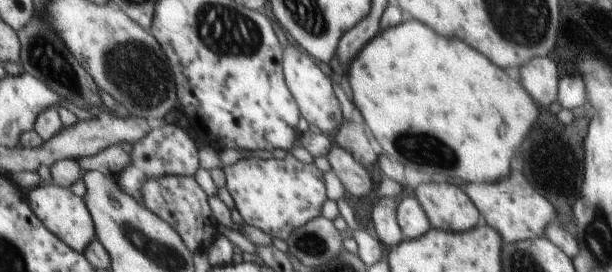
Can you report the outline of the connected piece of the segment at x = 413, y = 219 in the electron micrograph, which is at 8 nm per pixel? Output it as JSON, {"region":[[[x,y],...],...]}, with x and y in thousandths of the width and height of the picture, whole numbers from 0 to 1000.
{"region":[[[680,724],[654,739],[649,757],[649,816],[663,882],[690,875],[706,838],[698,779],[691,772]]]}

